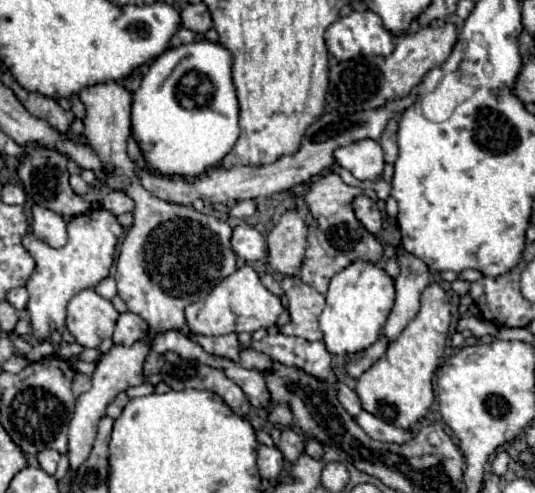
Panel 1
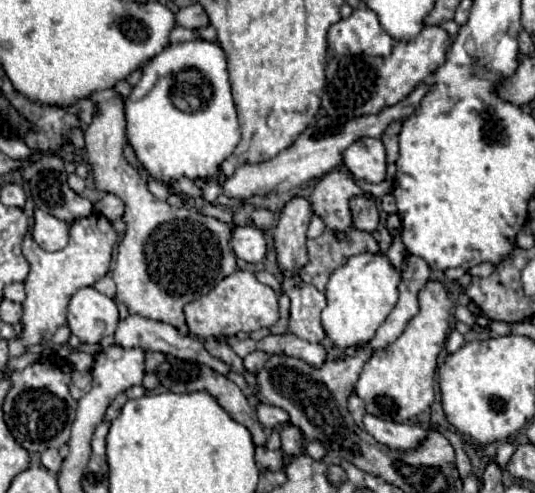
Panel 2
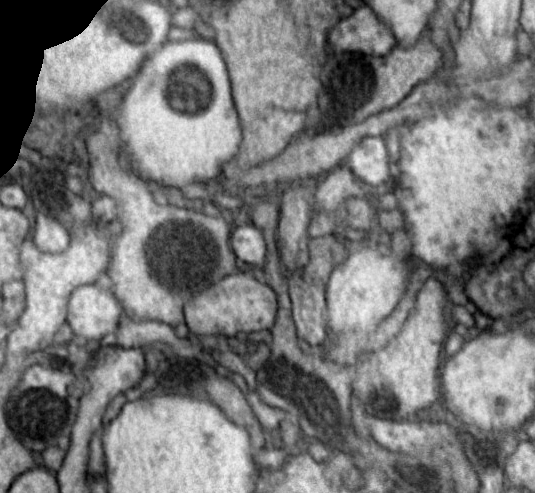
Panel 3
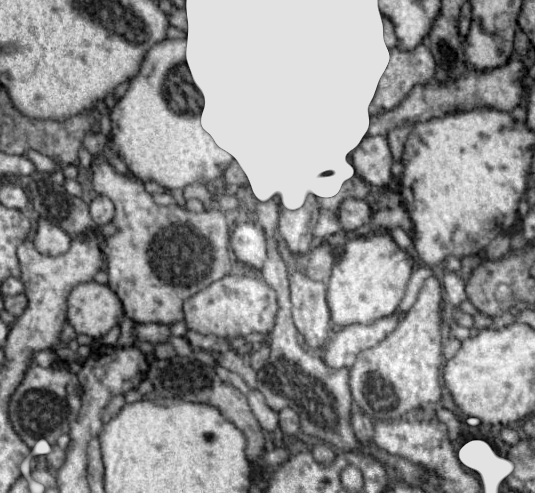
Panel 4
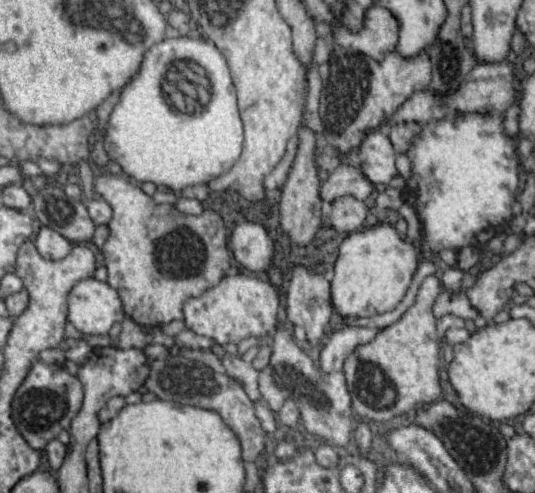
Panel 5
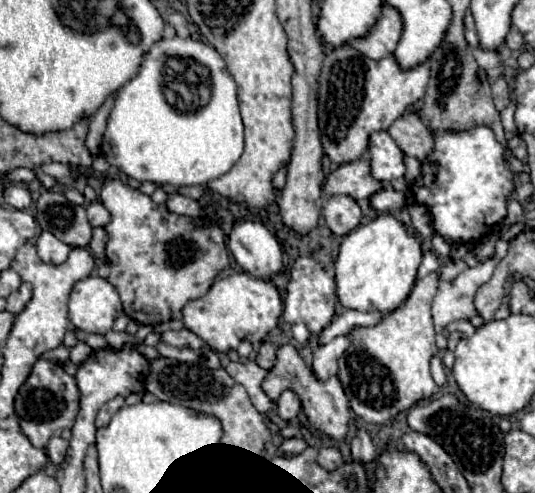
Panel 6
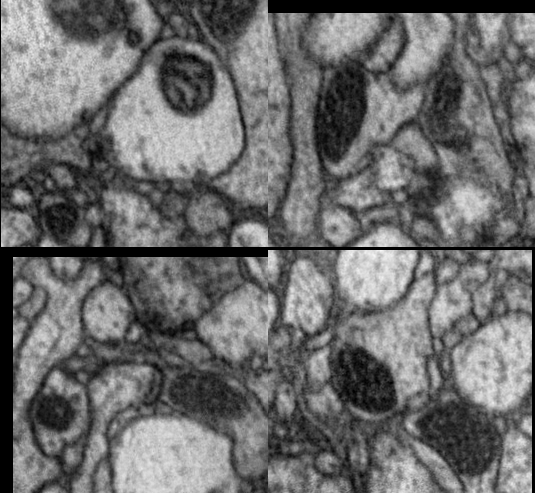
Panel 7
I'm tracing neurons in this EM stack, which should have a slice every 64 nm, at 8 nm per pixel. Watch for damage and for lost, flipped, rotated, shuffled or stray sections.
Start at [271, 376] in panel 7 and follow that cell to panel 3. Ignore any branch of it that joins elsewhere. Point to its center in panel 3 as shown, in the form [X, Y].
[237, 363]

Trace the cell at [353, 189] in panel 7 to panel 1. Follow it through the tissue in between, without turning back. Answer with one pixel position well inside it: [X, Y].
[338, 239]

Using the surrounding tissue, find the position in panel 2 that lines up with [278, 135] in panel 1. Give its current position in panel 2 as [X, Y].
[278, 135]

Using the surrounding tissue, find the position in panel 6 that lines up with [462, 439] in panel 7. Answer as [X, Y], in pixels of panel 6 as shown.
[466, 436]

